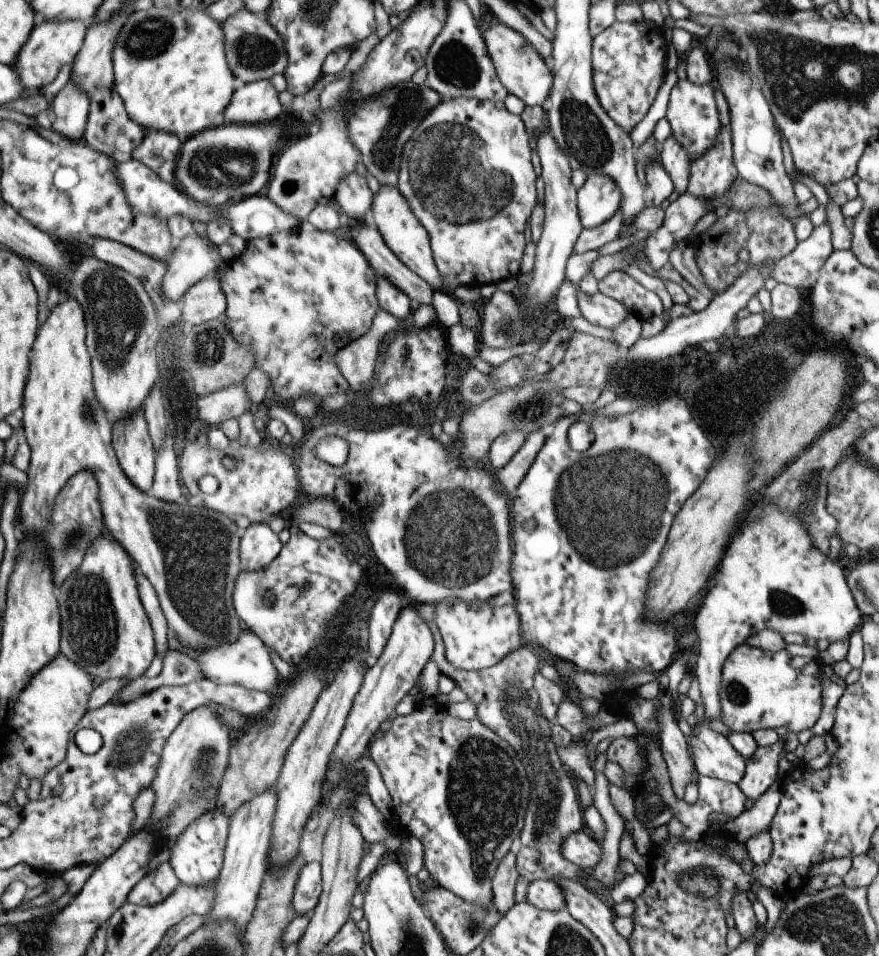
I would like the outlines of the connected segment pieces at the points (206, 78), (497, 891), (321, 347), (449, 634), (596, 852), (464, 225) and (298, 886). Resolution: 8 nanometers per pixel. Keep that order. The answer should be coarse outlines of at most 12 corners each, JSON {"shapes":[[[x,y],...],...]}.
{"shapes":[[[126,18],[114,87],[130,119],[183,143],[235,89],[219,21]],[[510,851],[492,876],[492,905],[502,916],[515,904],[518,877]],[[304,222],[217,270],[279,400],[349,392],[376,274]],[[451,599],[433,618],[445,658],[482,671],[523,644],[513,605]],[[581,828],[562,840],[560,855],[593,867],[601,847]],[[438,102],[396,187],[441,290],[516,278],[537,202],[502,102]],[[320,862],[305,863],[291,899],[311,915],[321,889]]]}

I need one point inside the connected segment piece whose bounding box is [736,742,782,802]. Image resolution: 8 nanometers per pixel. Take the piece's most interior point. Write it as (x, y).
(760, 770)

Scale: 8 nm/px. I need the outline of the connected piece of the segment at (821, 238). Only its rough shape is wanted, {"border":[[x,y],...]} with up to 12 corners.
{"border":[[825,221],[777,260],[769,277],[809,285],[831,251]]}

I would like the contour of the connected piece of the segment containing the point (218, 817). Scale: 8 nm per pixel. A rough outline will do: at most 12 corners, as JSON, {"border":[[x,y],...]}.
{"border":[[219,808],[191,823],[170,848],[183,883],[219,878],[229,817]]}

